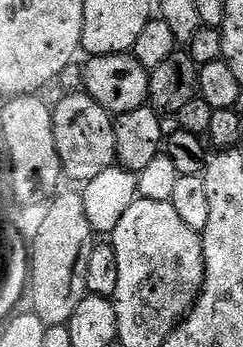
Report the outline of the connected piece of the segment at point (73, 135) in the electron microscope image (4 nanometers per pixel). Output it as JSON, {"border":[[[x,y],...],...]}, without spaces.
{"border":[[[86,92],[68,94],[60,103],[52,106],[52,127],[54,128],[54,144],[60,157],[60,168],[77,184],[94,180],[106,168],[116,162],[116,141],[113,115],[101,108]]]}

